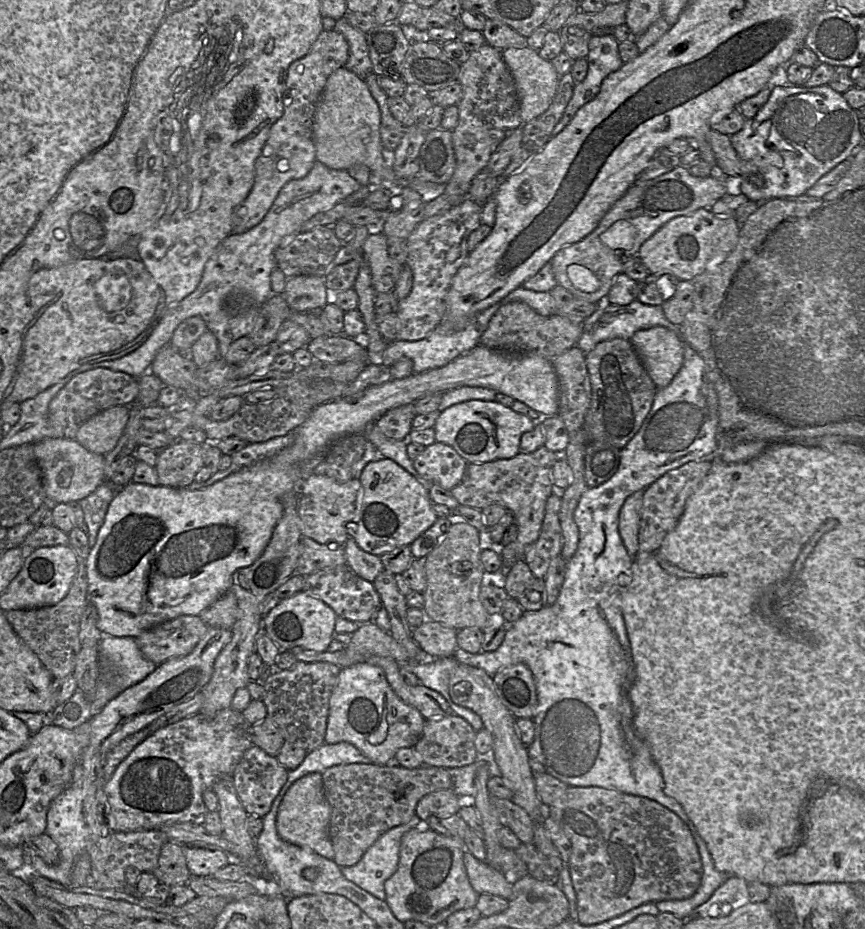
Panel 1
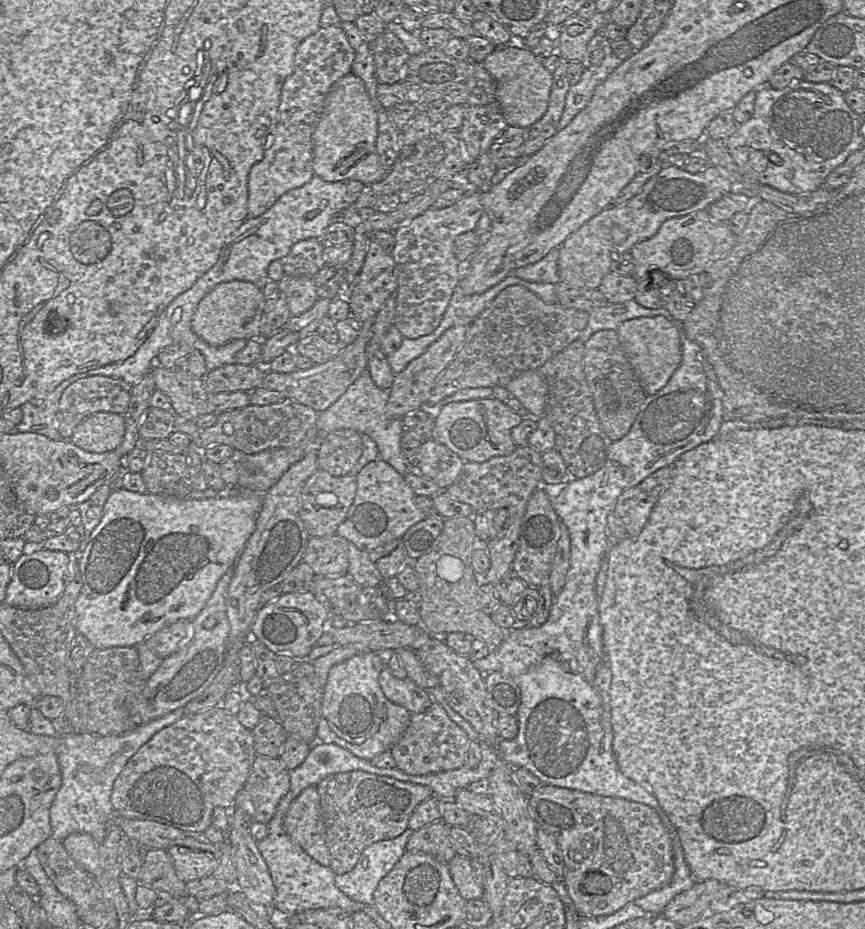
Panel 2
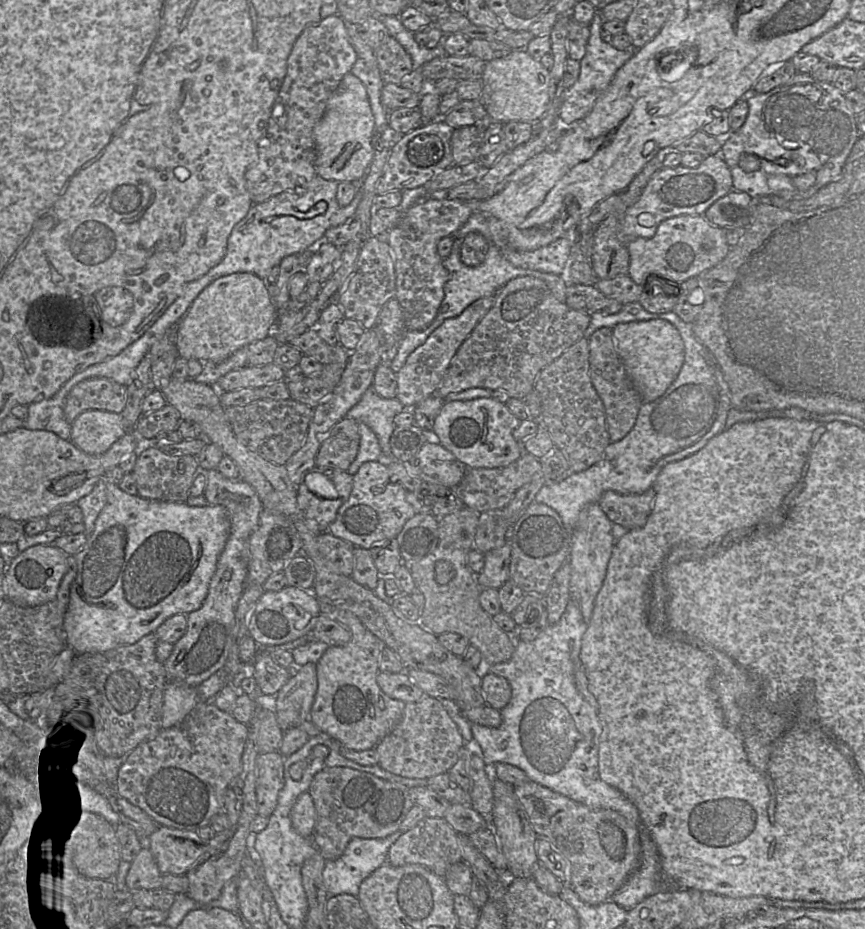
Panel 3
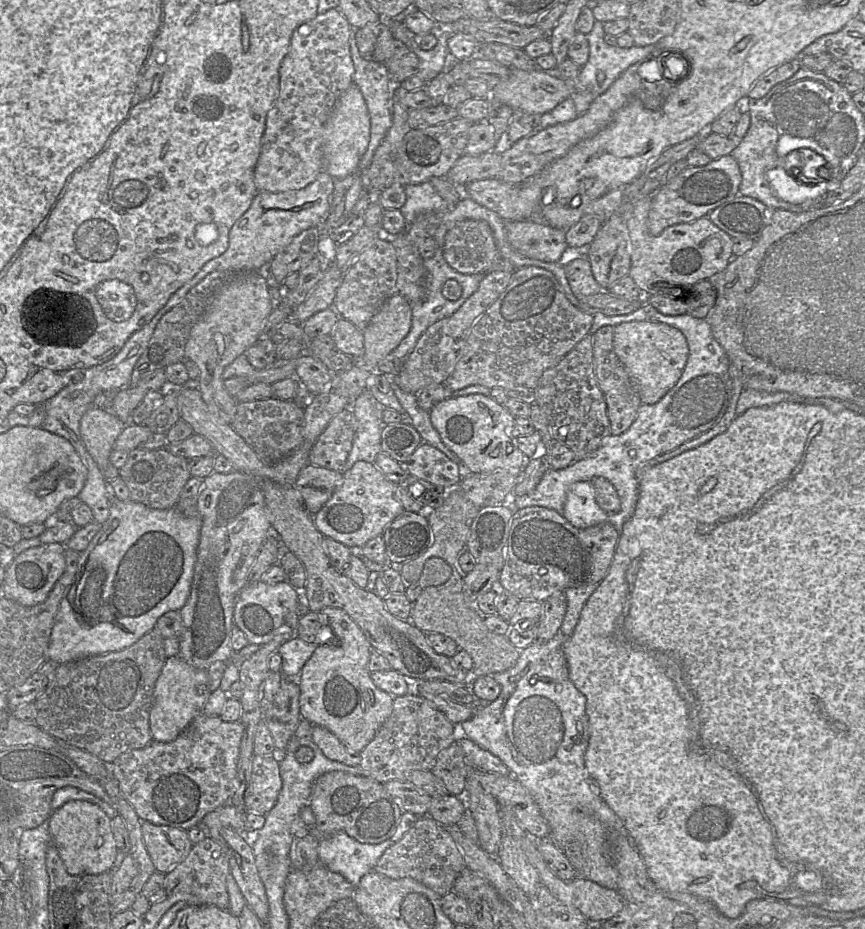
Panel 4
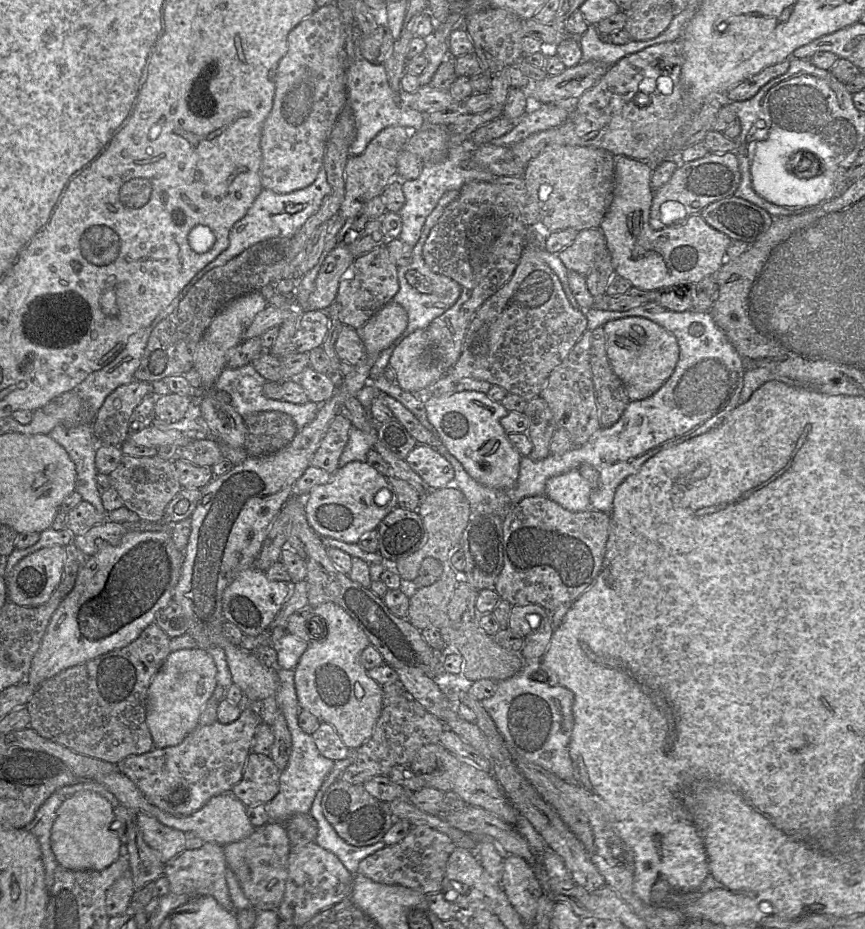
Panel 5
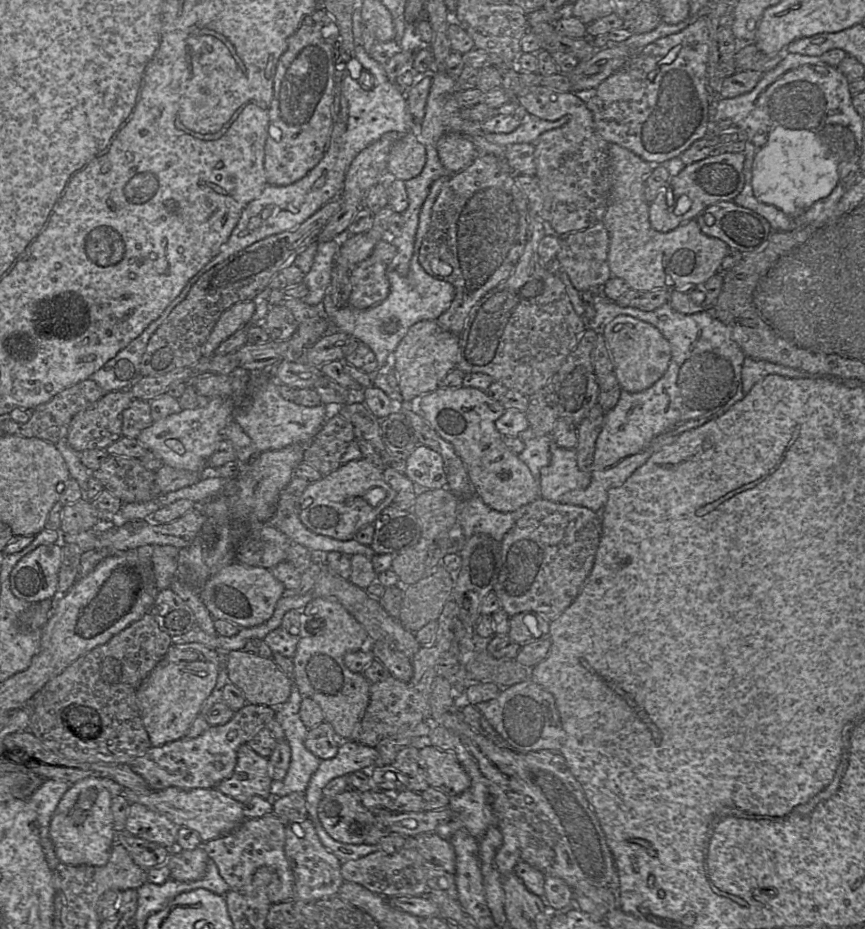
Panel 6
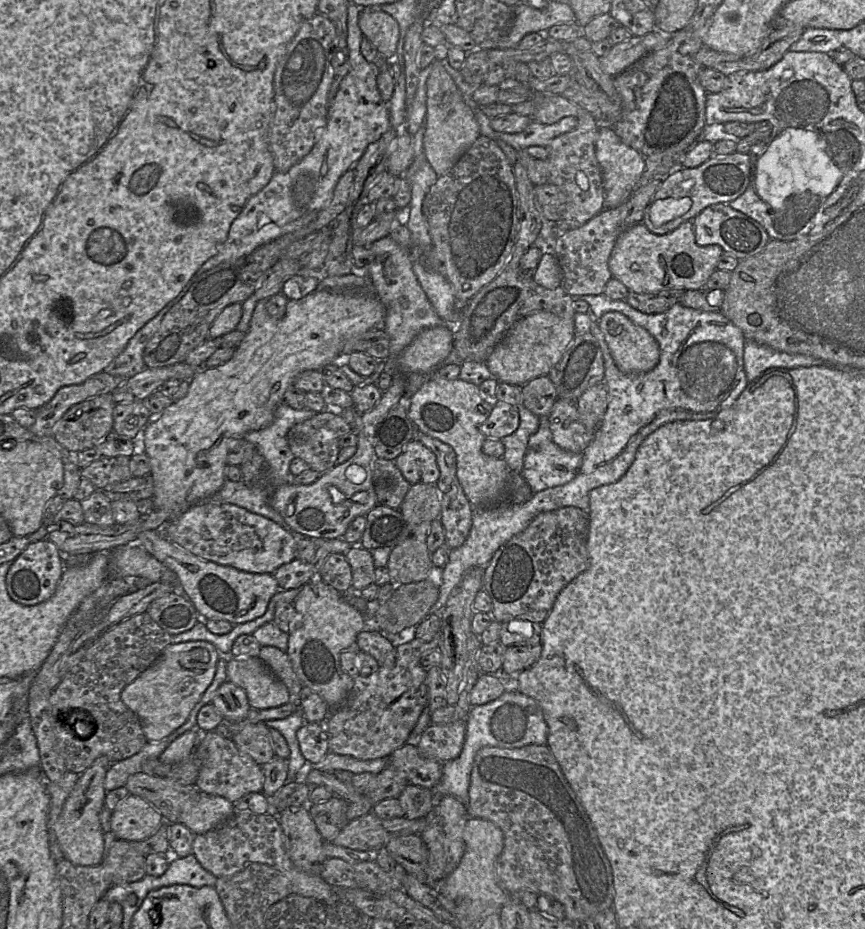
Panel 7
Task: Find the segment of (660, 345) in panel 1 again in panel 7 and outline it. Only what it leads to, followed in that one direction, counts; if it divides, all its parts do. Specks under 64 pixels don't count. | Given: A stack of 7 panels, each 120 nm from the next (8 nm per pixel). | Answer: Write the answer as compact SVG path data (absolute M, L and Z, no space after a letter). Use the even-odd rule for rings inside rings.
M607 312L598 320L617 368L627 375L652 370L659 362L656 339L620 312Z

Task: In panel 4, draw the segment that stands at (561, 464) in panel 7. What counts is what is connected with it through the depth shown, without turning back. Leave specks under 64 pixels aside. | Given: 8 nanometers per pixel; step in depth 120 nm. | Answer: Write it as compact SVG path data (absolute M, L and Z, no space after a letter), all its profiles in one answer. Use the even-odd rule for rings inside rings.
M580 481L570 485L563 515L573 526L580 529L608 521L607 512L596 501L591 481Z

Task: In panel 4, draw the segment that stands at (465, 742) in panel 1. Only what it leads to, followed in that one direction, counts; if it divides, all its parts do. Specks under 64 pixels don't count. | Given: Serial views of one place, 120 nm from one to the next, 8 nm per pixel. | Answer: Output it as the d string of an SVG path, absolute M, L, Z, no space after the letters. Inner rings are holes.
M416 692L394 697L393 710L377 732L374 739L360 752L359 767L364 771L362 776L372 778L384 784L391 780L406 781L407 776L416 770L431 771L436 764L438 754L458 741L459 729L450 722L442 712Z

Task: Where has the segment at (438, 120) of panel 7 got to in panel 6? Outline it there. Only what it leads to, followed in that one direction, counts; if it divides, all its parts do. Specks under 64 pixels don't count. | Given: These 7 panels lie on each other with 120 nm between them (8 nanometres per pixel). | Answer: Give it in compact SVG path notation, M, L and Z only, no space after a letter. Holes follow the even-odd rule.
M454 132L440 137L437 152L443 166L451 173L464 170L478 156L474 144L464 135Z

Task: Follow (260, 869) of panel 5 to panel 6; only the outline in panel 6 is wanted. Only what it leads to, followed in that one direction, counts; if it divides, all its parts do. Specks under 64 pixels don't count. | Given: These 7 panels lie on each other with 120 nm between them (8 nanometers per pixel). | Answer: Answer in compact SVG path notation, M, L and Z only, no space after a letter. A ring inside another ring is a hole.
M275 815L245 819L229 834L202 842L209 858L216 864L219 874L233 890L243 890L251 884L255 871L262 866L274 868L276 875L267 888L272 904L290 900L294 897L295 877L285 856L285 825Z

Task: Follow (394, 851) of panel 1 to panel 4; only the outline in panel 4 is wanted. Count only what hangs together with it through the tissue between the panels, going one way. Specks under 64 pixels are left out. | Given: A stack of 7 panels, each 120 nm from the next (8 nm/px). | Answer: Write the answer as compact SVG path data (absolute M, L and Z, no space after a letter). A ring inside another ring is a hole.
M340 831L321 839L318 856L326 868L341 874L356 887L365 874L373 871L384 851L391 845L391 838L378 844L367 844Z

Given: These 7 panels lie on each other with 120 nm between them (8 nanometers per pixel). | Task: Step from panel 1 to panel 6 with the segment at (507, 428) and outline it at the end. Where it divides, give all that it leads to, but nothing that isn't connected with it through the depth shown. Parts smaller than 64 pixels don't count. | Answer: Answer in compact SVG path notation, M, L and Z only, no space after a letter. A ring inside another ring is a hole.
M471 387L437 388L431 393L422 395L419 402L423 419L445 441L449 442L462 460L469 479L477 494L490 508L499 512L512 512L540 498L539 480L535 480L529 468L516 454L503 443L502 436L495 427L495 422L504 414L500 402L488 397L485 392Z

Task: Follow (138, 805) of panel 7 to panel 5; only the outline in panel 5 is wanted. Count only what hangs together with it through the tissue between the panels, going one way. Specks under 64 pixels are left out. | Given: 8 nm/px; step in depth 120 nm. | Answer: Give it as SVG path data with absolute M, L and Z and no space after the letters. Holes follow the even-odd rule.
M137 812L135 824L139 827L145 843L164 863L186 849L185 832L164 825L151 815Z

